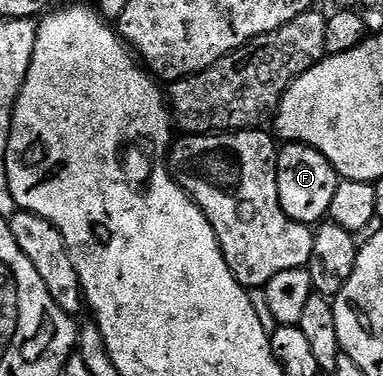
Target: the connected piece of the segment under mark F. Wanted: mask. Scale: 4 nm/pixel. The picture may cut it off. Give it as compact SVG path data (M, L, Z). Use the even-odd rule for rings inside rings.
M290 142L279 148L276 157L276 197L286 219L293 219L302 225L319 224L327 216L340 180L334 165L330 165L330 161L318 153L318 149L305 143Z

